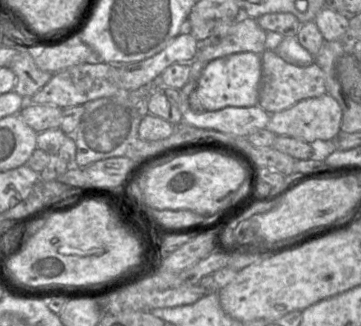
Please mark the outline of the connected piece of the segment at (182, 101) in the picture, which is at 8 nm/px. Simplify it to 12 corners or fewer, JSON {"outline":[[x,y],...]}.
{"outline":[[179,90],[182,121],[228,135],[247,137],[266,129],[270,114],[259,105],[195,113],[190,94]]}

